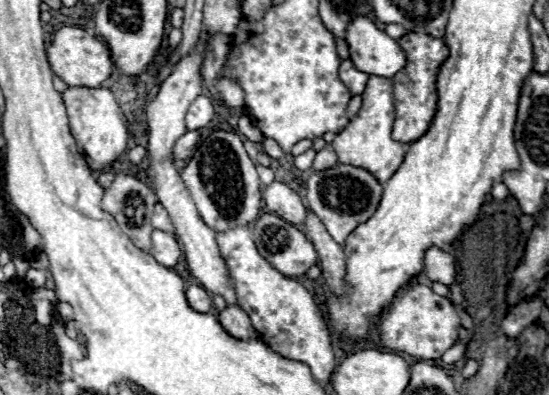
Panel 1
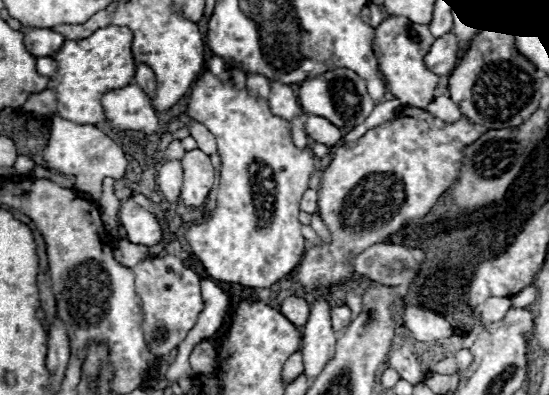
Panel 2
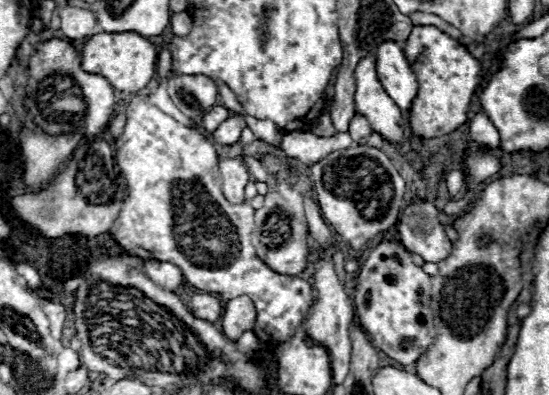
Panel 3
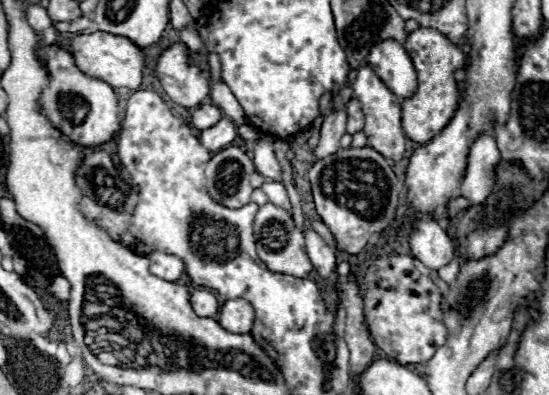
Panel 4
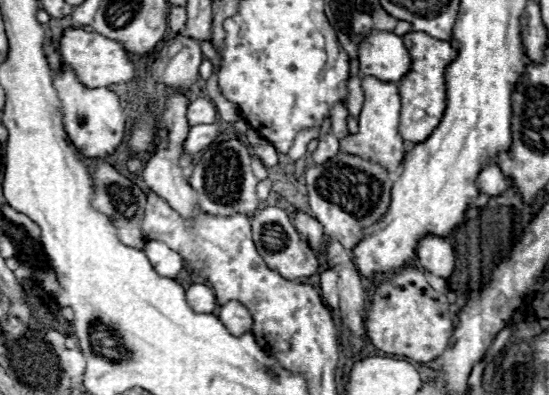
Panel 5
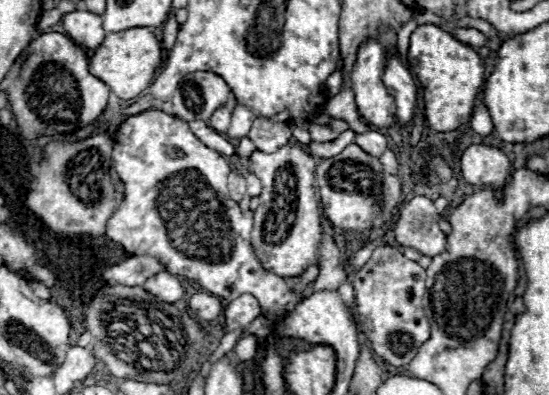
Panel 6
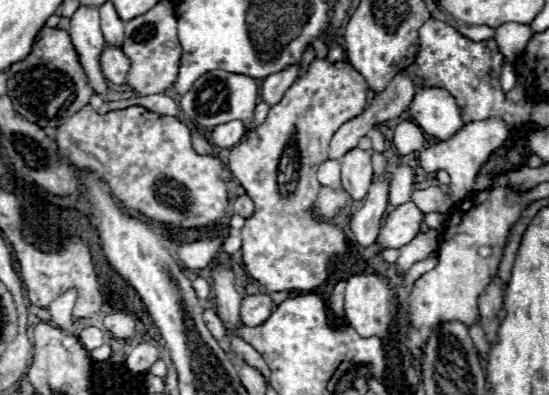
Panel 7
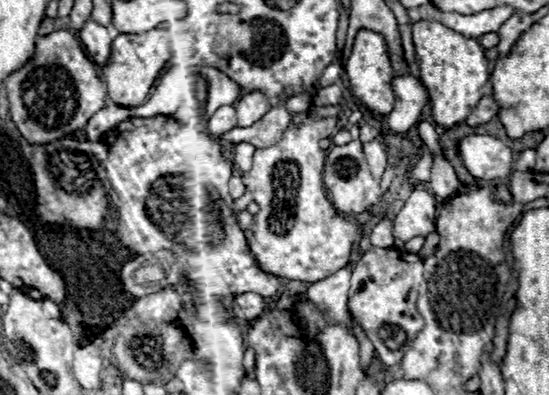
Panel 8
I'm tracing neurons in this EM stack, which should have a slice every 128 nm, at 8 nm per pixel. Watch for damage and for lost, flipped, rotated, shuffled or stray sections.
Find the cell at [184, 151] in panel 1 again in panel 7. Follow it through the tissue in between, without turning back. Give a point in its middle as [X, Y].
[275, 87]

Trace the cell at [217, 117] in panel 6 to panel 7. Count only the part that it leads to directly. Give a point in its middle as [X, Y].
[229, 135]

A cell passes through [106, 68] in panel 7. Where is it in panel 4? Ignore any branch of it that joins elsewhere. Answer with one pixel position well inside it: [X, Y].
[62, 8]

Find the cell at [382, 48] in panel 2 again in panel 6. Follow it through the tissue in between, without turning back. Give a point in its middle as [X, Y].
[126, 61]

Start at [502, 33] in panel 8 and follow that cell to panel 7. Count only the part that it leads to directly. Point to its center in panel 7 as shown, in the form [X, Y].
[507, 76]

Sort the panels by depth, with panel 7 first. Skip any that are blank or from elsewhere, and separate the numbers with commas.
7, 2, 8, 6, 3, 4, 5, 1

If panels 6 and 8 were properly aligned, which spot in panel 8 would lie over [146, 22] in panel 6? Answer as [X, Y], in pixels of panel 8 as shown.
[147, 25]

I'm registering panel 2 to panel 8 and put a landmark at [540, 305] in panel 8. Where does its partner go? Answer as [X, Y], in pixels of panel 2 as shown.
[7, 309]

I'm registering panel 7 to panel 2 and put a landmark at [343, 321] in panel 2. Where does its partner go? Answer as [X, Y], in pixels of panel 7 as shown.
[205, 321]

